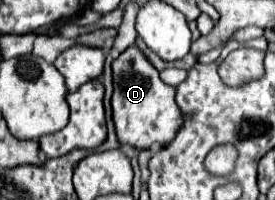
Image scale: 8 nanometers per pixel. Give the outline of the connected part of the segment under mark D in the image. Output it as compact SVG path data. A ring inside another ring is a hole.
M131 45L113 61L113 121L117 139L123 145L147 149L153 145L167 145L181 127L181 111L175 103L175 87L165 85L159 79L159 71L145 57L145 53Z

